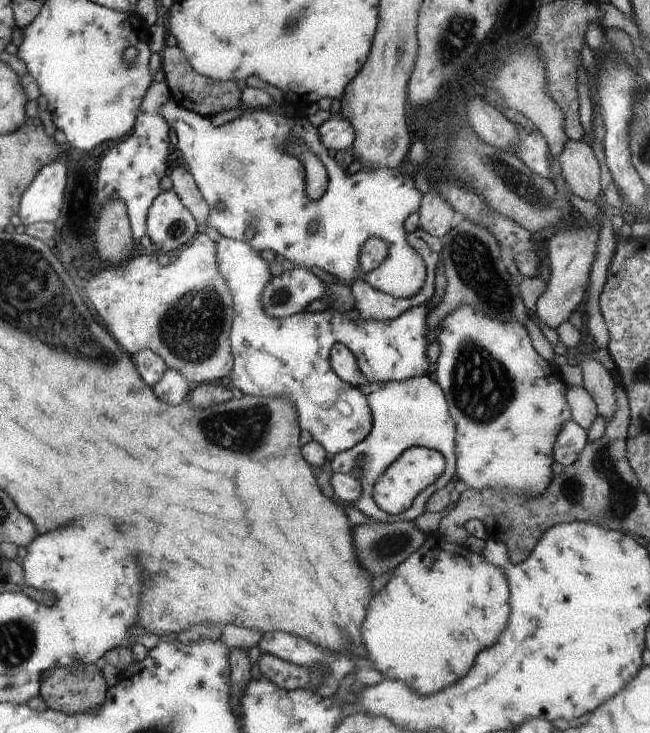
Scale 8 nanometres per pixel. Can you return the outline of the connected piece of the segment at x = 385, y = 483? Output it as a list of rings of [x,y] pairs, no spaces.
[[[424,447],[407,448],[376,480],[373,488],[374,502],[388,514],[397,515],[406,512],[406,509],[414,504],[414,498],[424,488],[434,484],[444,471],[445,460],[441,452]]]

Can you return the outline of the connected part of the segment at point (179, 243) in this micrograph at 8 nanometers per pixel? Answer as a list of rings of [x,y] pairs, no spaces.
[[[172,189],[162,191],[148,209],[147,235],[162,253],[174,256],[199,231],[194,216]]]

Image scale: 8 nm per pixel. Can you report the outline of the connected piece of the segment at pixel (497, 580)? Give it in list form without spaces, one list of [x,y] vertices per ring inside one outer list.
[[[438,531],[428,533],[424,544],[402,562],[382,592],[376,594],[368,608],[366,626],[362,624],[362,636],[374,670],[392,680],[404,680],[406,686],[422,696],[436,694],[446,686],[462,680],[475,665],[482,648],[490,648],[506,626],[510,614],[510,594],[506,576],[494,564],[486,562],[480,553],[472,552],[464,544],[451,543]]]

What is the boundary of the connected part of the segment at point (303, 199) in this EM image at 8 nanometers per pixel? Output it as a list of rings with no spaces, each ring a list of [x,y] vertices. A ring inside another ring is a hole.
[[[171,97],[162,104],[160,114],[177,135],[177,148],[210,206],[206,224],[222,236],[246,240],[258,252],[273,250],[295,267],[324,270],[350,287],[362,278],[372,288],[399,299],[412,298],[422,290],[427,275],[425,262],[408,244],[404,220],[418,212],[423,195],[416,190],[414,180],[404,174],[405,164],[396,170],[363,167],[348,176],[320,142],[318,127],[298,113],[286,117],[268,109],[247,109],[240,118],[214,126],[210,117],[185,109]],[[292,138],[302,140],[326,169],[328,190],[320,202],[310,202],[306,196],[304,163],[281,150],[281,145]],[[250,222],[256,222],[256,236],[248,239],[244,230]],[[312,224],[316,232],[308,232]],[[369,238],[386,242],[388,254],[378,268],[362,272],[360,252]]]

